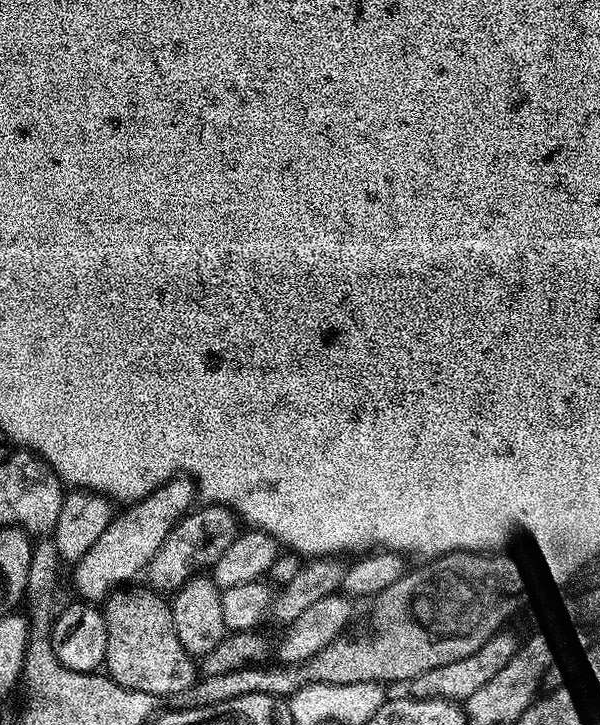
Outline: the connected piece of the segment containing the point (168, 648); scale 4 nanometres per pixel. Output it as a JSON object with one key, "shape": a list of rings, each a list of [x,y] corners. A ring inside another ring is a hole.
{"shape":[[[120,594],[109,595],[102,608],[104,621],[108,627],[103,667],[107,675],[112,677],[112,681],[132,692],[145,692],[161,698],[177,696],[195,688],[198,683],[198,664],[194,657],[184,649],[182,642],[178,642],[169,601],[160,594],[152,594],[156,596],[148,596],[145,599],[138,596],[116,595]]]}

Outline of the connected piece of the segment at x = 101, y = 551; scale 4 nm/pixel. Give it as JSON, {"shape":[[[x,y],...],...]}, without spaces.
{"shape":[[[181,474],[158,485],[149,496],[129,503],[125,507],[128,509],[121,516],[120,513],[113,515],[110,526],[106,526],[98,542],[94,542],[90,550],[86,550],[82,559],[75,561],[79,599],[84,602],[103,601],[109,593],[119,589],[116,588],[119,584],[134,579],[139,572],[141,575],[154,558],[154,554],[162,550],[162,544],[166,542],[176,524],[193,511],[197,503],[195,500],[198,500],[197,481]]]}

